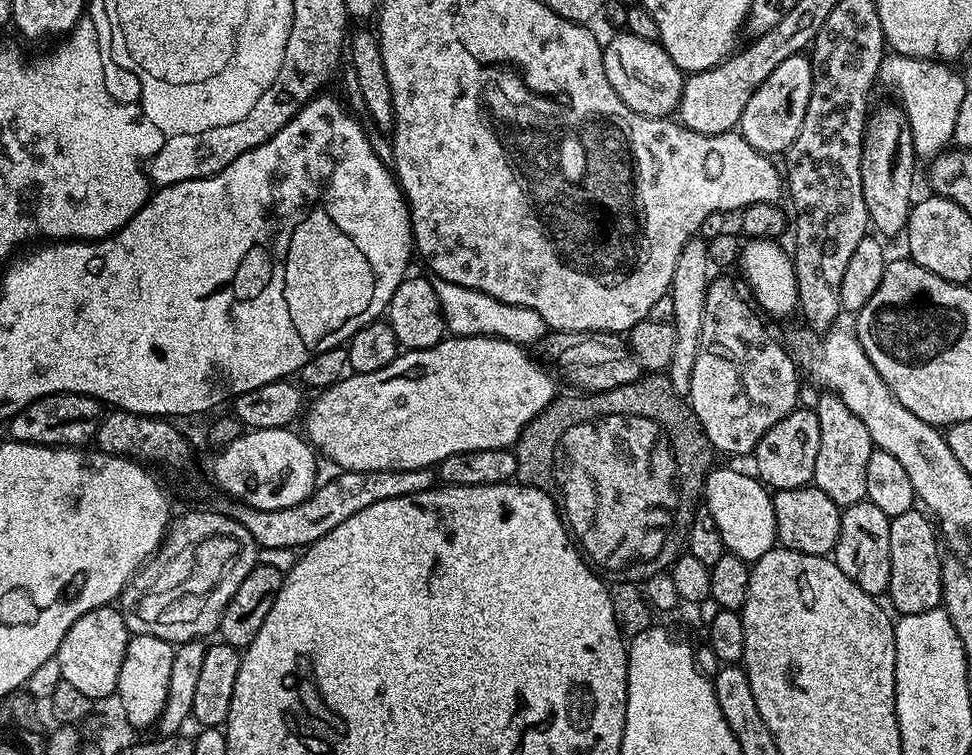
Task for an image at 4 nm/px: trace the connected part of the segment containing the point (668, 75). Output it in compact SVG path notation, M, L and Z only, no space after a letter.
M621 32L603 47L603 65L606 71L606 78L610 81L610 86L618 94L622 102L634 110L635 113L644 117L658 117L665 119L673 115L678 109L681 100L681 92L684 89L685 77L680 68L674 65L673 60L659 44L659 41L638 38L637 35L630 35Z

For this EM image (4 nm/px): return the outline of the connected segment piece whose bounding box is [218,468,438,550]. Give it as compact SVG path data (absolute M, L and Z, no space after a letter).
M415 468L414 470L370 470L369 472L335 473L333 480L317 487L298 504L289 504L287 508L278 510L262 510L251 508L231 498L221 499L219 511L232 519L236 519L250 530L250 535L258 549L262 548L294 548L303 550L318 538L330 534L334 526L342 526L346 518L354 518L358 510L366 510L366 506L374 506L374 502L386 502L386 498L402 498L410 494L418 494L433 487L438 476L432 468Z

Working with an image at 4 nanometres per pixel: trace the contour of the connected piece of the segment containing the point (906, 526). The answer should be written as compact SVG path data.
M913 506L906 514L890 519L890 582L886 596L892 599L900 616L922 614L941 607L944 598L940 573L942 555L936 545L936 536L938 532L933 521L919 507Z

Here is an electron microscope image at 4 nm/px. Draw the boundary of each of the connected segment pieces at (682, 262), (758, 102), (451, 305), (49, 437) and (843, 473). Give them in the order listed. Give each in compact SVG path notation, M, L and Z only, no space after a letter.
M693 238L682 246L682 254L678 254L678 264L674 266L674 278L670 295L674 302L674 314L671 324L676 331L674 338L674 354L666 375L670 386L682 397L688 396L691 388L691 371L694 370L695 358L698 356L700 339L702 338L702 318L705 313L707 288L710 283L710 263L708 246L703 239Z
M807 55L786 58L754 90L754 98L746 102L746 110L742 110L742 118L738 131L756 152L773 154L772 152L787 153L789 146L798 138L798 130L802 130L802 118L806 118L806 102L810 102L810 86L812 85L812 61Z
M433 279L432 285L434 286L434 294L438 294L440 306L444 309L444 322L447 331L452 336L493 336L494 338L509 340L515 344L532 346L535 340L543 338L544 332L547 333L549 331L548 324L542 318L542 314L538 314L526 306L507 304L490 294L482 294L478 290L470 290L466 286L458 286L454 282Z
M59 392L43 396L27 404L7 421L7 435L19 444L47 444L49 446L84 446L95 437L102 419L101 401L81 392Z
M824 390L814 403L814 411L818 418L820 441L818 442L818 462L814 462L812 484L826 494L841 510L865 499L866 466L870 463L870 454L874 445L870 438L870 430L866 430L862 418L842 402L833 392Z

